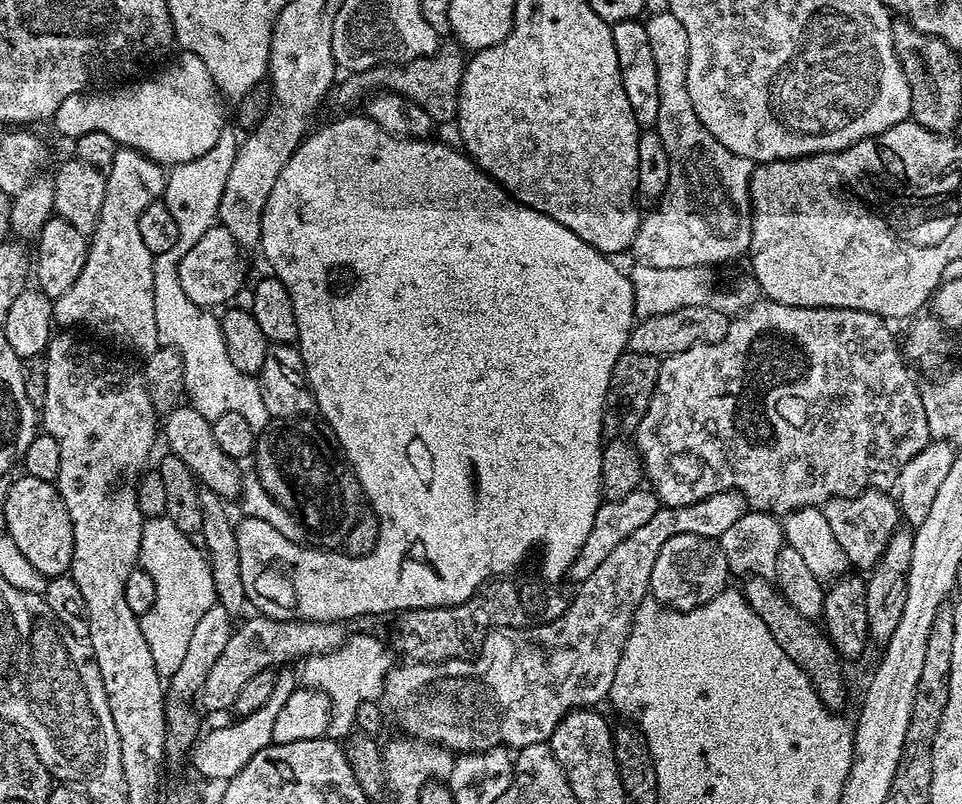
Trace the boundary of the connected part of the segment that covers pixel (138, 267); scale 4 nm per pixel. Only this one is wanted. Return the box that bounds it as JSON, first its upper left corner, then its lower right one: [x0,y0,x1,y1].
[52,147,165,358]

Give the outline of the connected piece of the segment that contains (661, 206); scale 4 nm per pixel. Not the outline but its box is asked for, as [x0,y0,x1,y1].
[630,12,753,269]

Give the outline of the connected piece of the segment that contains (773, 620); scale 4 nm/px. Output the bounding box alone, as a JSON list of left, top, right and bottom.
[742,576,844,709]

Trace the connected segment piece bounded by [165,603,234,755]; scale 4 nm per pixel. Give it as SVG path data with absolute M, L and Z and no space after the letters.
M214 604L210 610L202 616L197 626L194 626L193 635L190 637L189 649L182 658L178 670L169 677L166 686L165 710L167 718L167 748L169 755L187 753L196 742L200 734L198 716L190 704L201 693L203 684L210 668L218 660L229 642L234 631L234 622L225 608L220 604Z

